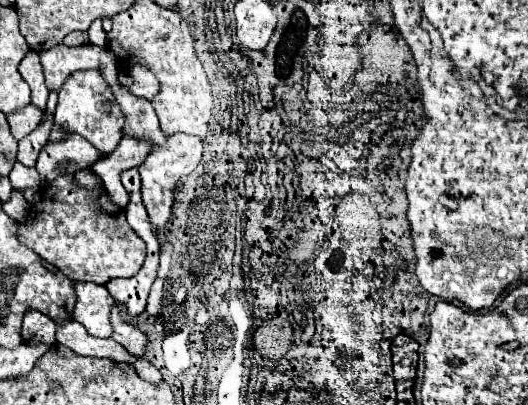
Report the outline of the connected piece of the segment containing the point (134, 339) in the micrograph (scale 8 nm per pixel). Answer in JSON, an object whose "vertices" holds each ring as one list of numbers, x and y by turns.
{"vertices":[[118,305,112,307,110,323,112,323,112,329,114,329,112,339,114,339,116,343,120,343,122,347,126,347,126,351,128,351,130,355,134,355,136,359,138,359,138,357,144,357,148,337,146,337,146,333,140,331,136,325,132,325,132,323,128,323,128,321,122,319]]}

